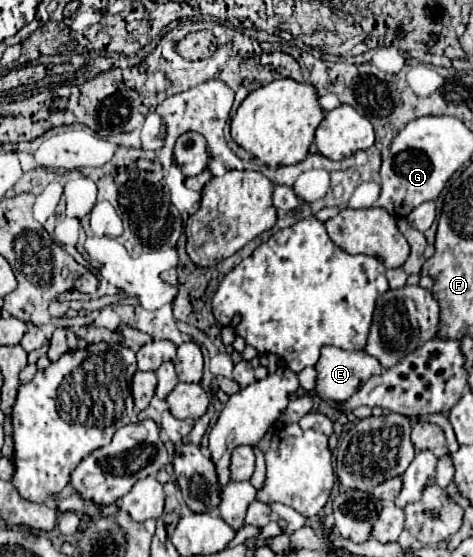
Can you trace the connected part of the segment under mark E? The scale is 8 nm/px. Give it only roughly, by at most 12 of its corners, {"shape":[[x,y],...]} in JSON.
{"shape":[[323,347],[317,397],[345,401],[383,367],[365,351]]}

